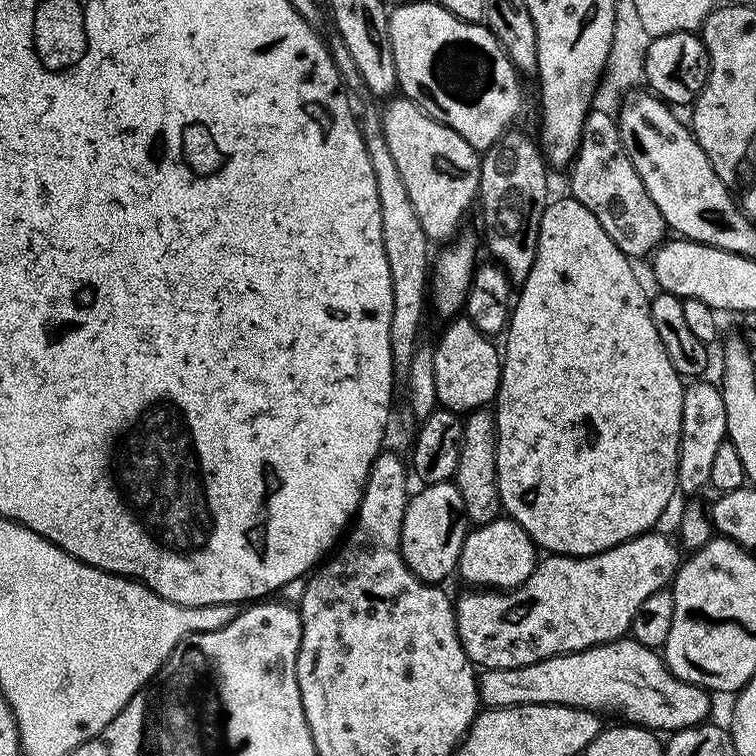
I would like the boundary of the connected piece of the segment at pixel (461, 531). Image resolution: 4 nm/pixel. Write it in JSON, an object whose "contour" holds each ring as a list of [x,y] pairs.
{"contour":[[[445,482],[442,484],[426,484],[419,489],[421,492],[413,491],[408,497],[408,505],[404,511],[404,517],[402,518],[402,534],[400,535],[400,553],[402,558],[406,562],[406,566],[415,574],[420,580],[424,581],[425,584],[434,584],[437,586],[443,585],[444,579],[448,575],[455,573],[460,567],[460,555],[462,554],[462,546],[464,540],[468,537],[470,531],[470,521],[466,514],[466,502],[462,502],[462,494],[458,494],[458,486],[455,482]]]}

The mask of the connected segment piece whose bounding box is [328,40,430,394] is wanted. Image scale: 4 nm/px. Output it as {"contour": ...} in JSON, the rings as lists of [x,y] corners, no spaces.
{"contour":[[[338,40],[338,43],[329,45],[335,68],[340,74],[340,80],[347,98],[347,108],[352,116],[356,117],[364,145],[367,148],[367,157],[374,167],[375,181],[378,184],[379,209],[382,210],[383,242],[386,246],[386,258],[390,263],[391,289],[394,293],[393,313],[390,320],[390,346],[392,360],[393,391],[398,394],[407,391],[410,376],[410,366],[415,352],[418,349],[418,332],[424,314],[424,306],[428,304],[428,287],[430,284],[430,256],[428,260],[428,235],[418,220],[417,211],[406,191],[402,176],[394,163],[389,144],[385,140],[383,121],[378,118],[372,103],[373,97],[365,86],[357,66],[350,56],[348,46]]]}

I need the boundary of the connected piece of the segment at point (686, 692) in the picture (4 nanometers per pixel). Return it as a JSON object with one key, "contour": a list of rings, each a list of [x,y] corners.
{"contour":[[[631,638],[596,644],[564,656],[551,656],[521,668],[486,668],[479,673],[478,683],[481,701],[488,708],[561,704],[597,714],[624,712],[625,721],[664,734],[705,723],[712,708],[708,701],[709,693],[705,689],[678,679],[668,670],[663,655],[657,649],[642,646]]]}

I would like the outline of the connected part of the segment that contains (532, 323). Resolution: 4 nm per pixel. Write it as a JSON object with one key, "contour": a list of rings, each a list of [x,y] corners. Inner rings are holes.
{"contour":[[[571,198],[553,199],[542,214],[534,266],[523,284],[519,285],[518,295],[510,309],[502,343],[500,392],[494,401],[498,434],[498,494],[501,509],[530,534],[537,549],[548,554],[593,556],[632,540],[659,525],[656,523],[660,515],[667,510],[672,495],[678,492],[676,471],[682,430],[682,398],[686,384],[674,370],[670,358],[666,358],[666,346],[662,346],[662,338],[658,338],[658,330],[654,330],[654,322],[650,318],[649,293],[644,293],[632,264],[633,261],[622,250],[618,250],[610,234],[602,230],[602,222],[598,222],[598,218],[594,218],[594,214],[590,214],[582,202]]]}

